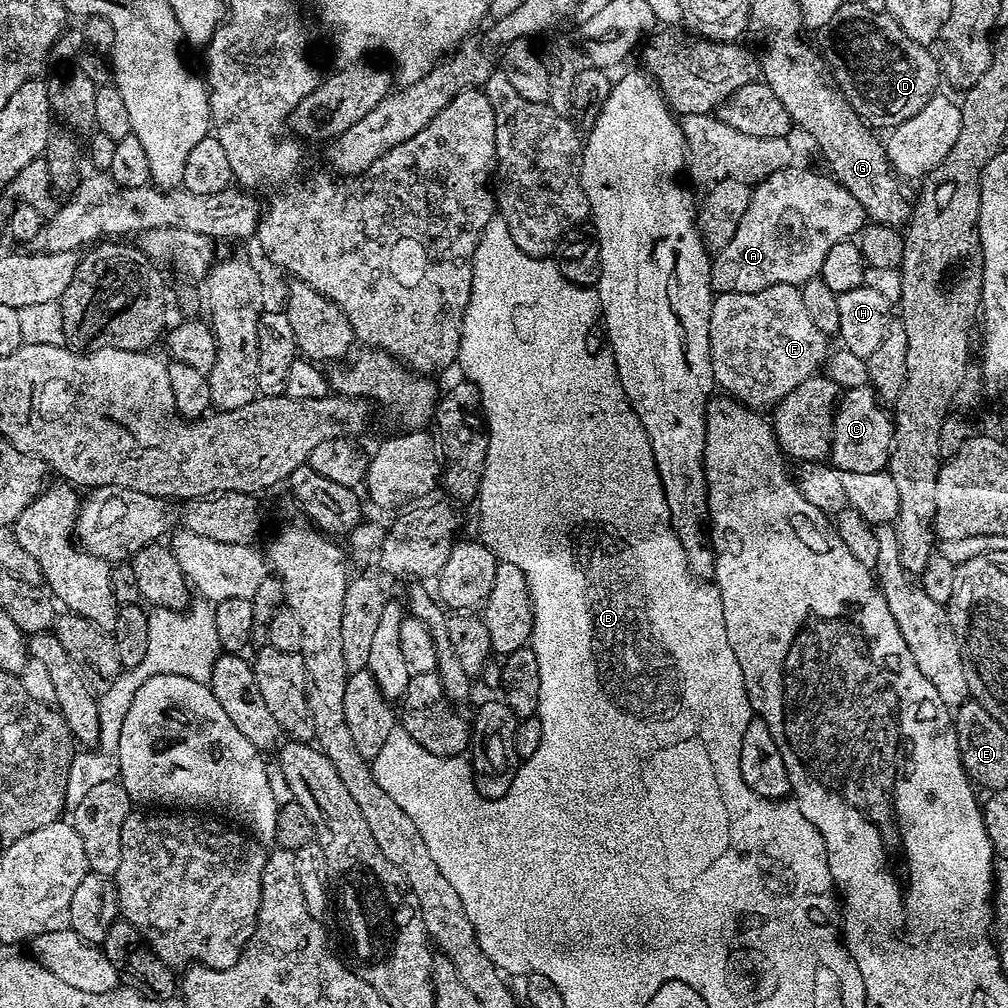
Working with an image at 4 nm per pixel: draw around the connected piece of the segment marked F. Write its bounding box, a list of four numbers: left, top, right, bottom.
[710,284,830,410]

